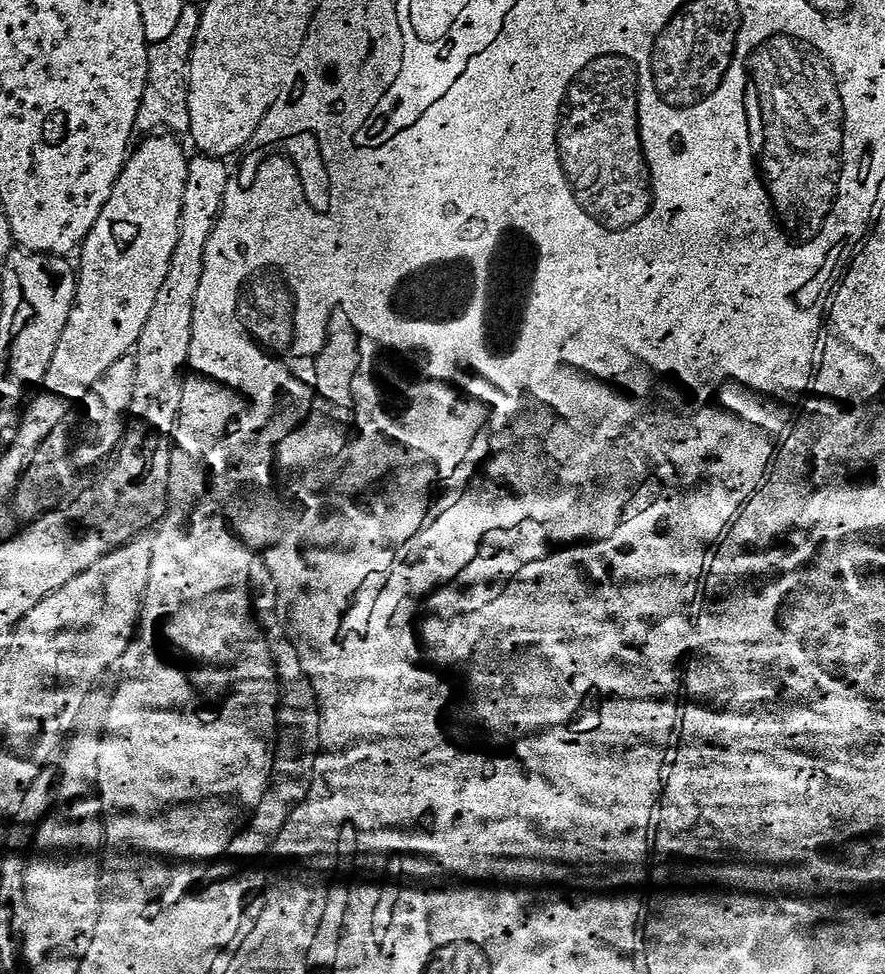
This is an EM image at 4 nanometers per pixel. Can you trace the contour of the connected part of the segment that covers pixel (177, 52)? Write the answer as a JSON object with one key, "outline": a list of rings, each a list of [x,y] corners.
{"outline":[[[185,3],[182,18],[165,40],[153,43],[148,53],[148,85],[144,91],[142,105],[146,116],[152,120],[172,120],[179,112],[187,109],[188,86],[192,70],[192,43],[198,38],[200,29],[199,7]]]}

